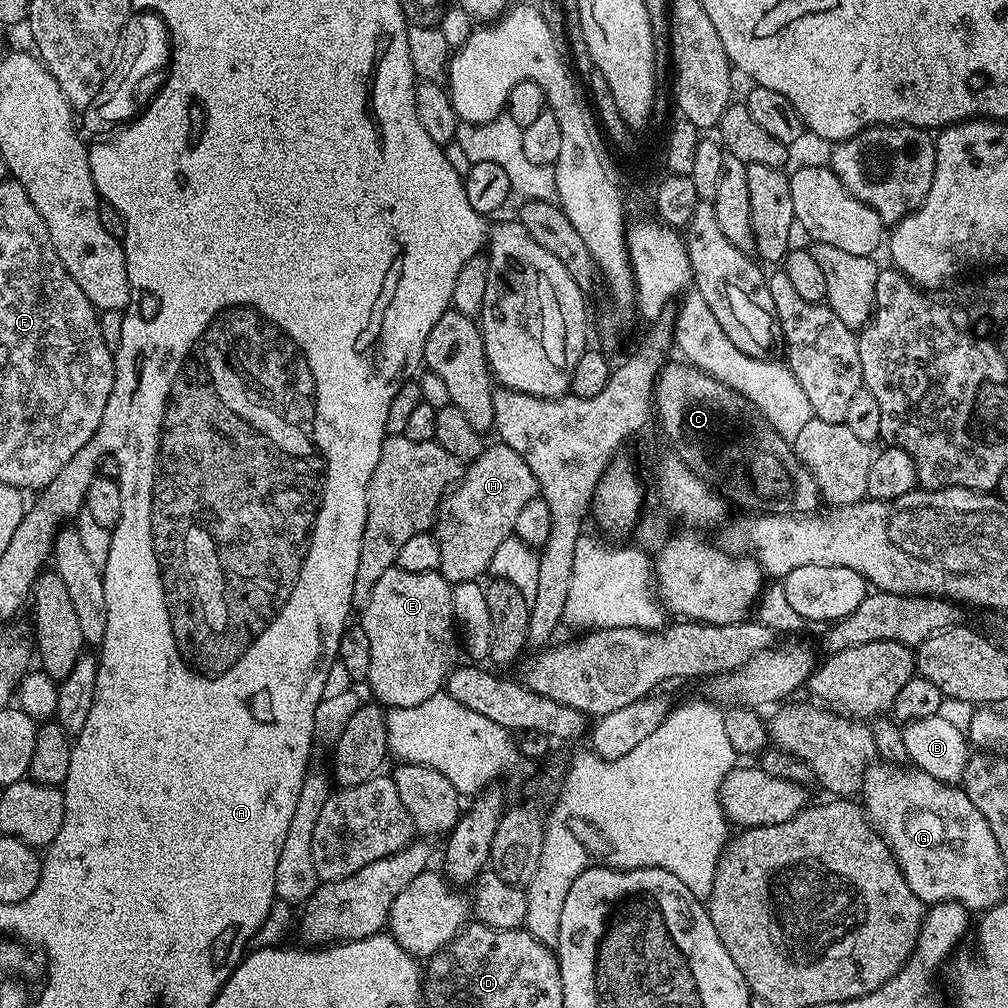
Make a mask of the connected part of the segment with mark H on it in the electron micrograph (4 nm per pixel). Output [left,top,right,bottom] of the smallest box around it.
[434,442,537,585]

